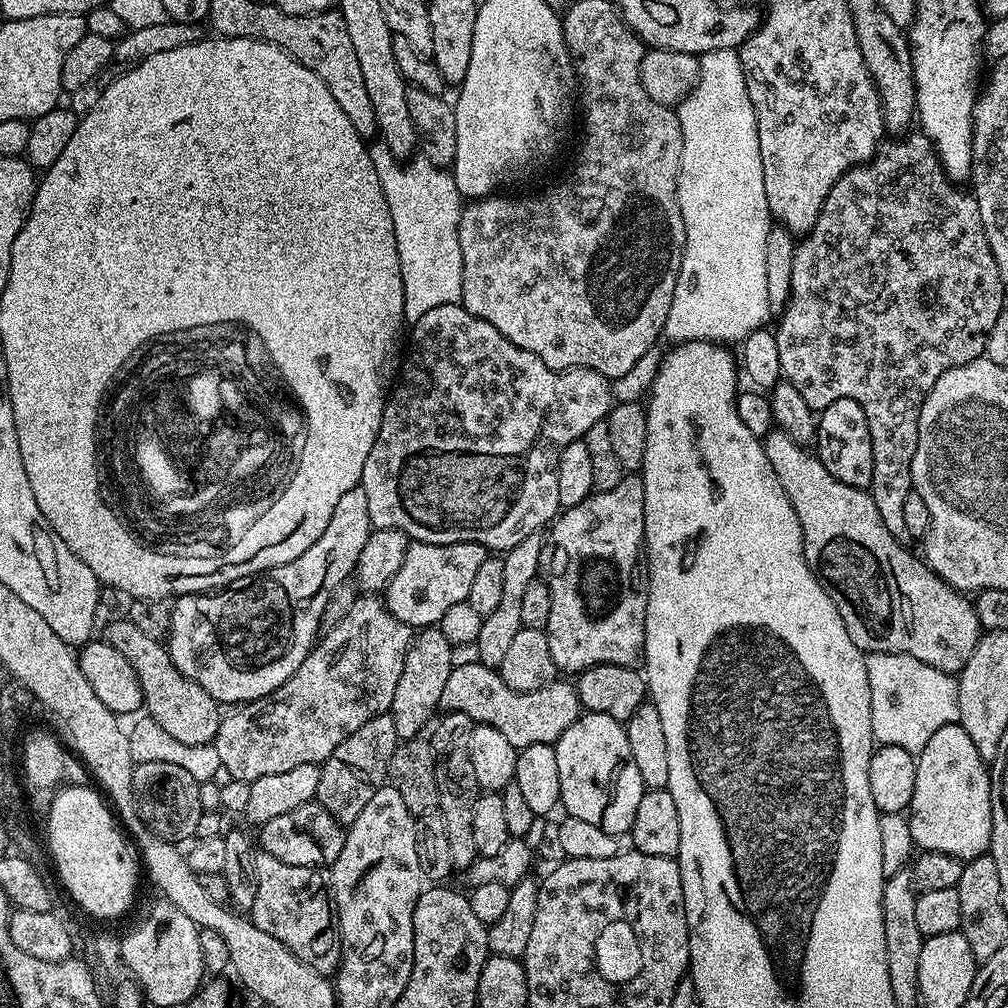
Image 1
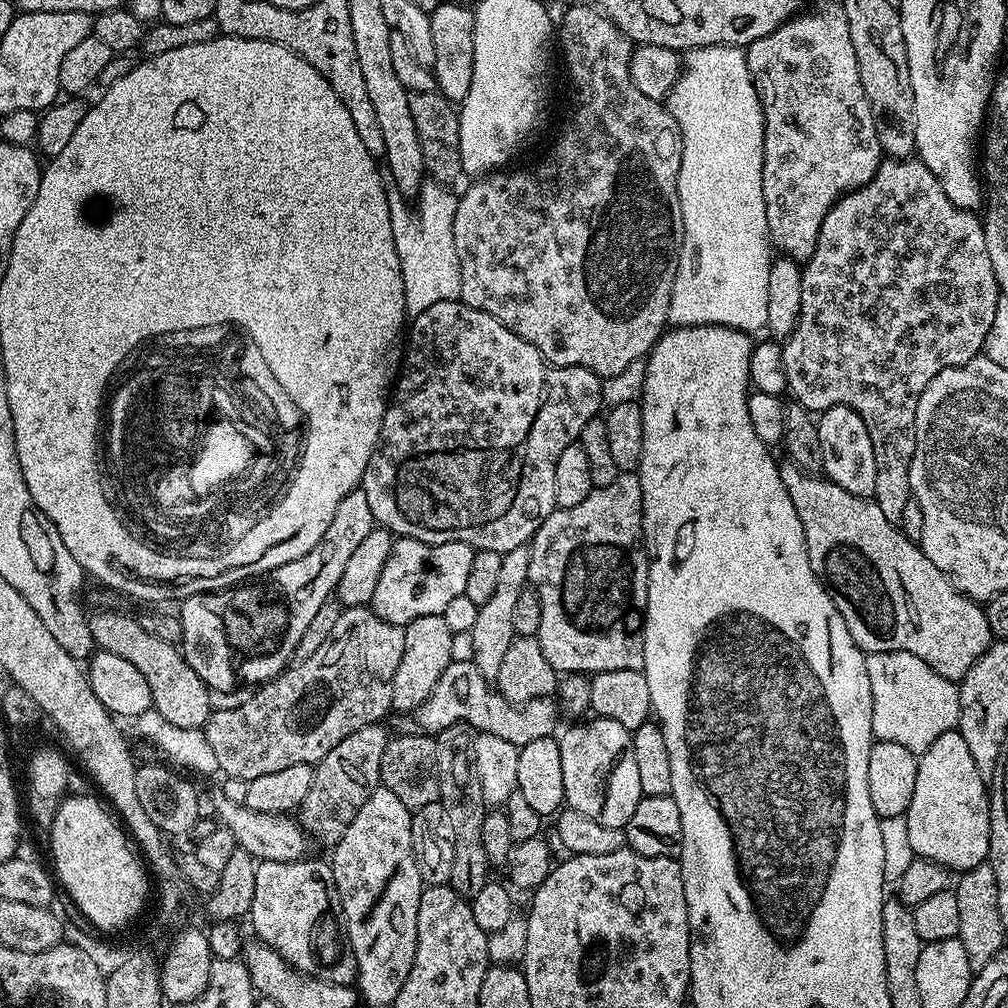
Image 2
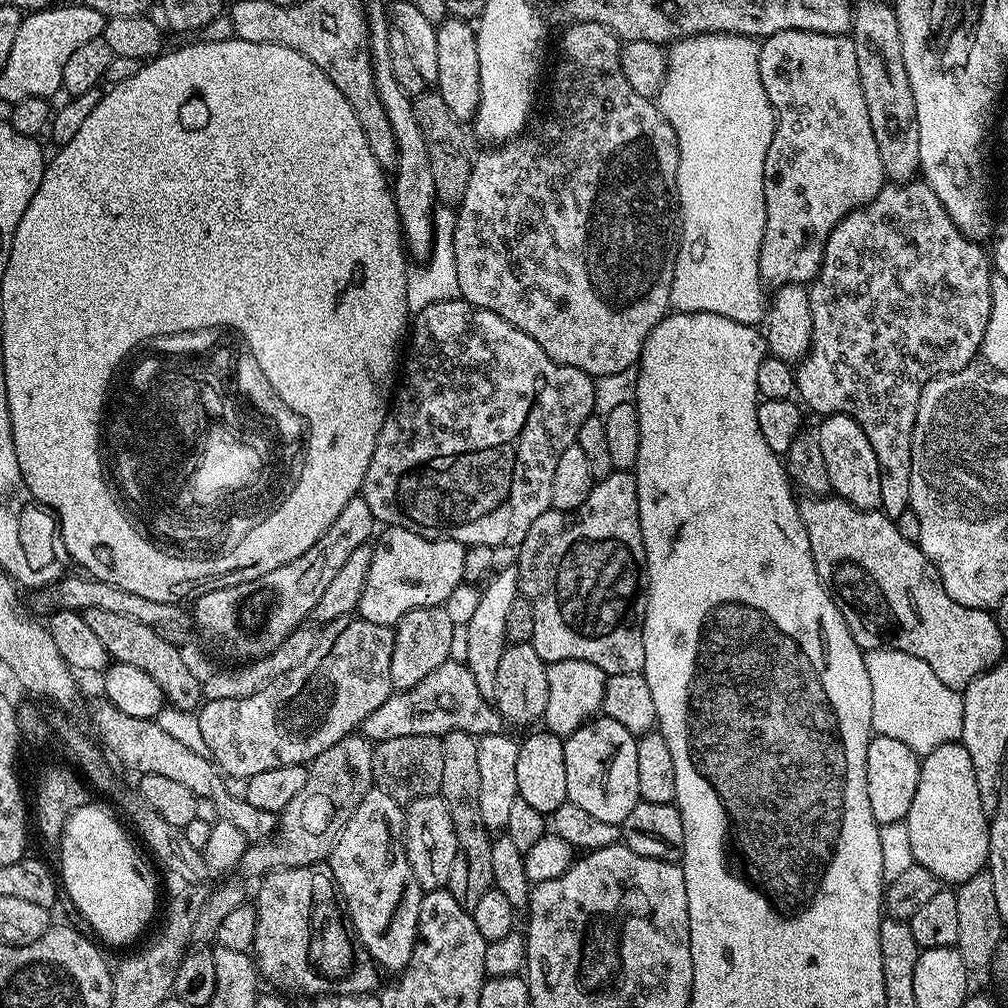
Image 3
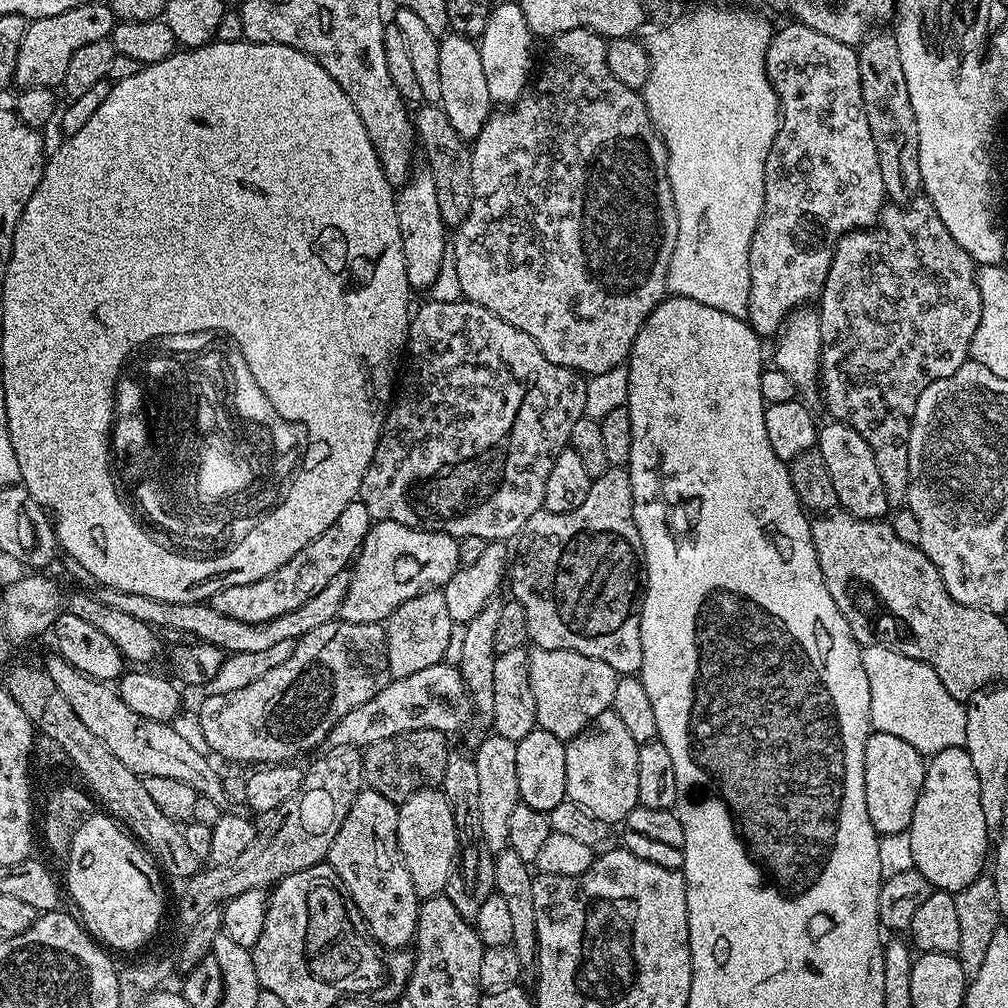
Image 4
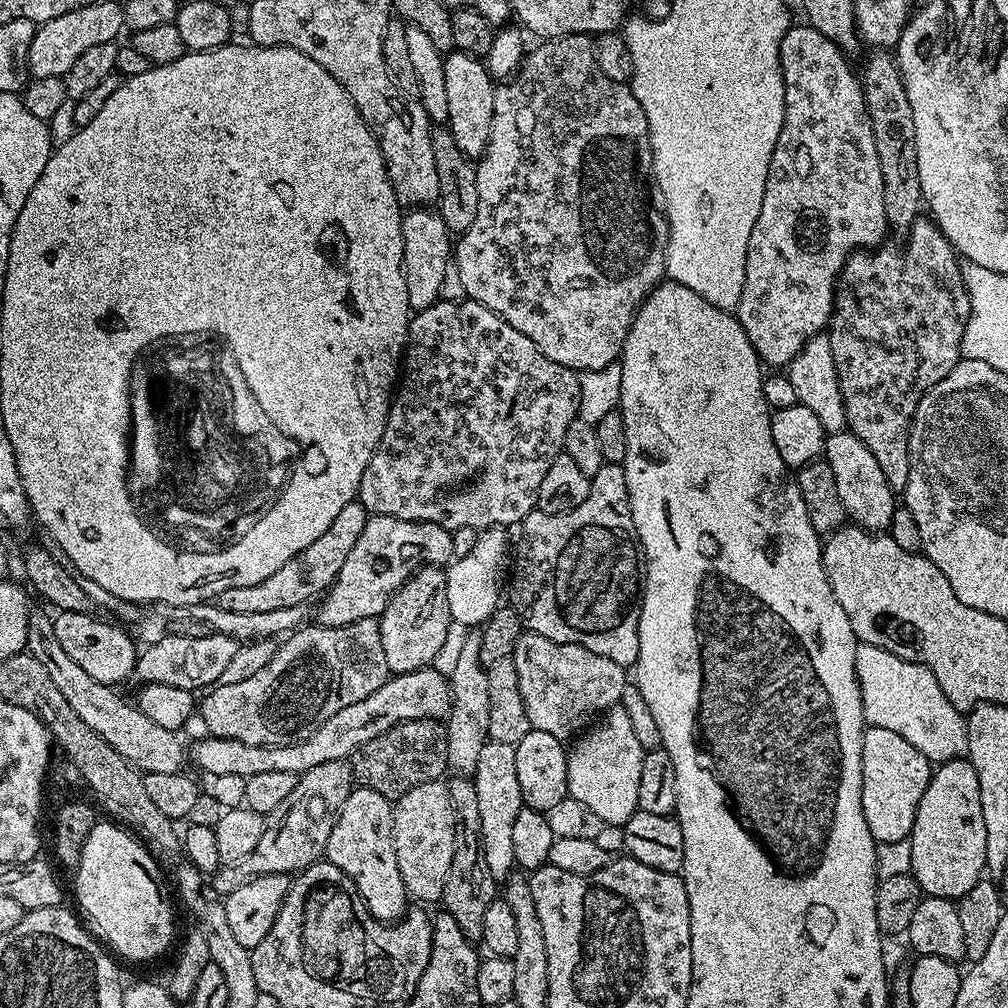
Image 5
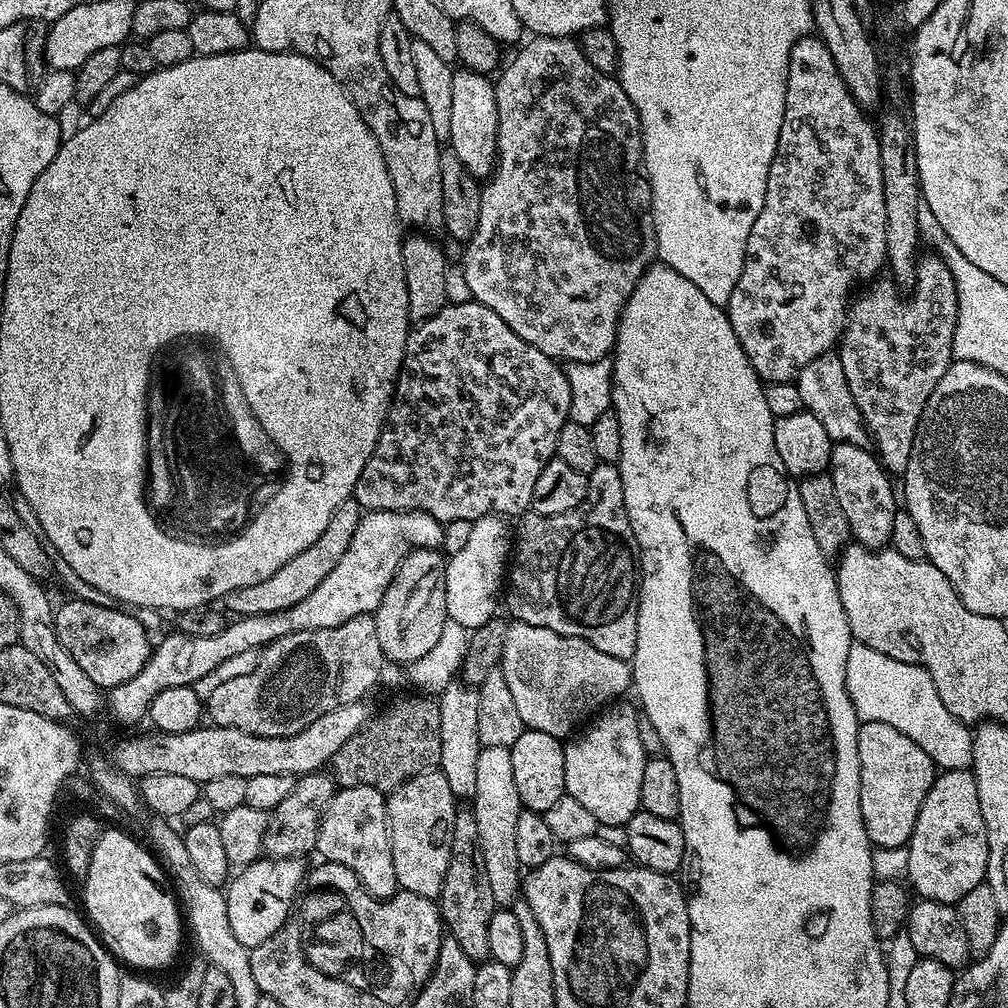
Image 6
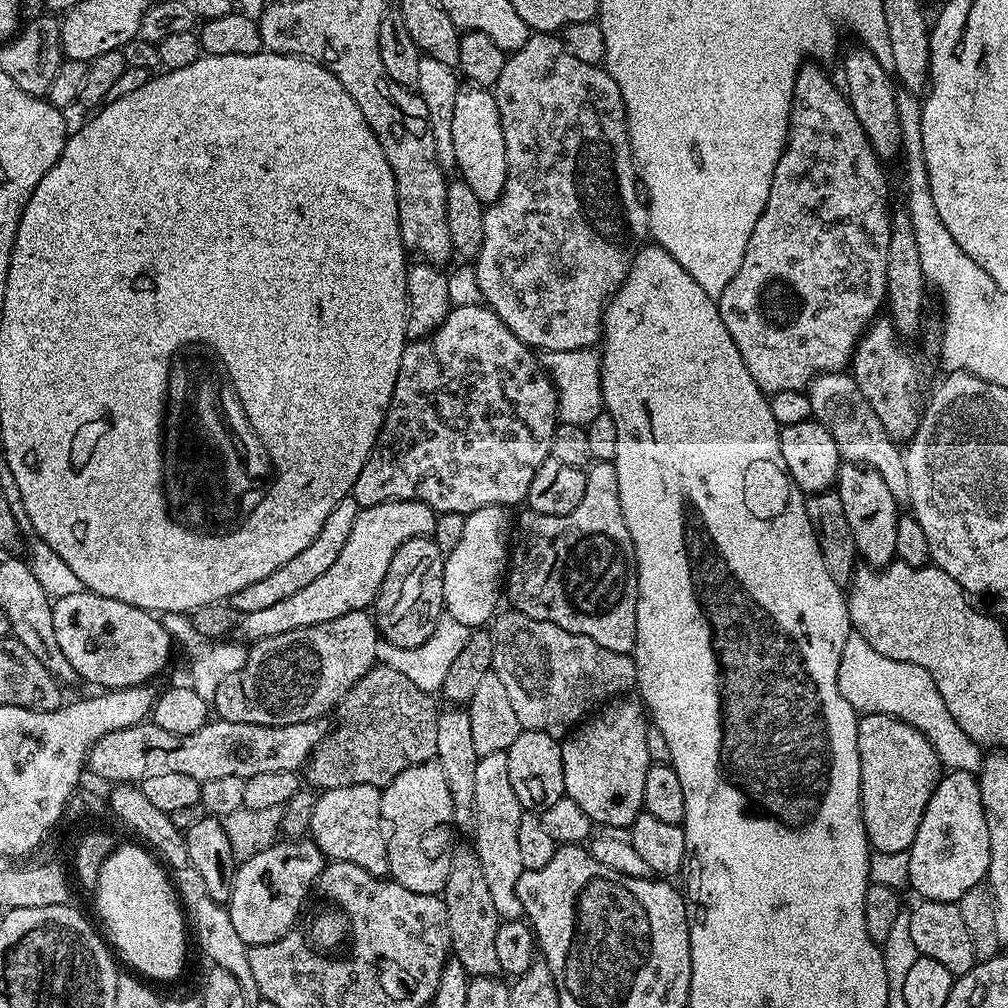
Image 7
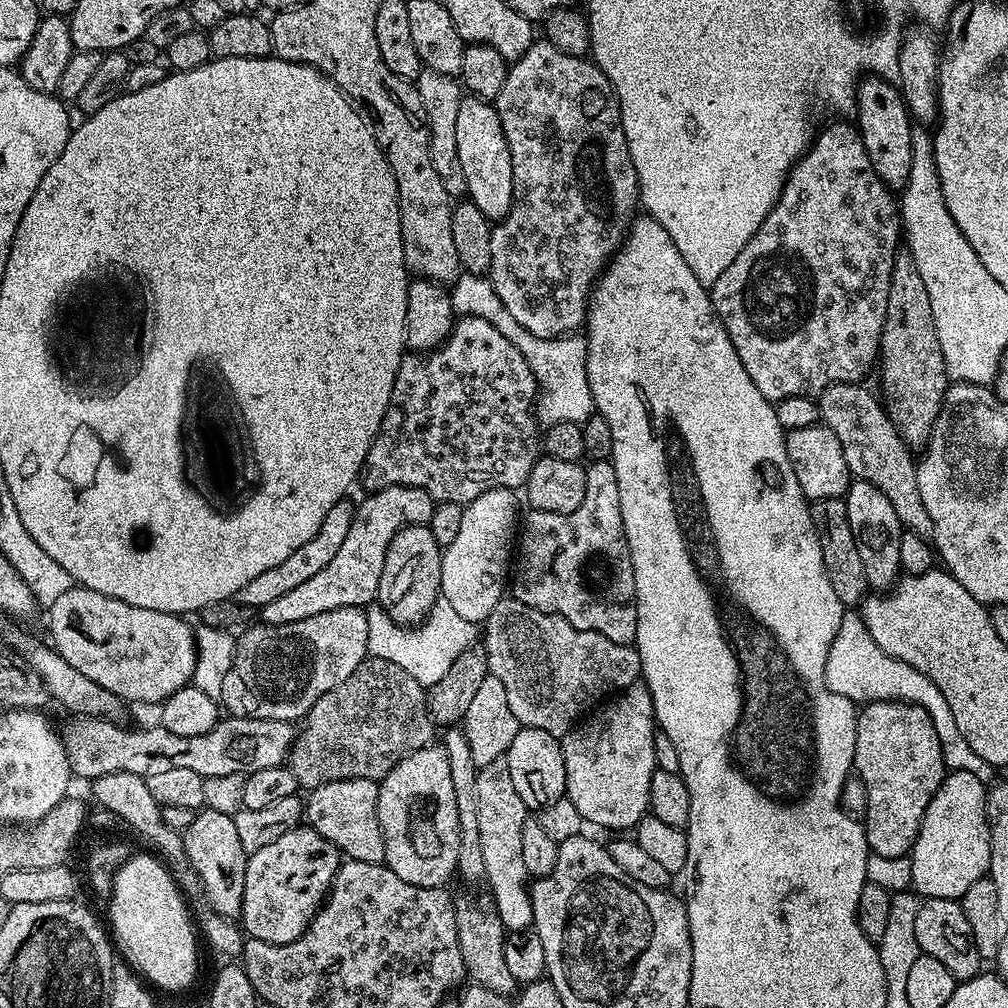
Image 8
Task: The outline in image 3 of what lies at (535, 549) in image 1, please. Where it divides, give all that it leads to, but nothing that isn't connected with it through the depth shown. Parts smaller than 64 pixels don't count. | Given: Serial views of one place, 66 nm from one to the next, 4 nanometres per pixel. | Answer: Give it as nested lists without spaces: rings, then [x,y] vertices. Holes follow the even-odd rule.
[[[515,566],[502,568],[483,585],[474,615],[471,616],[470,622],[464,625],[466,658],[463,663],[468,665],[470,674],[474,674],[474,682],[478,682],[478,690],[482,690],[485,698],[491,701],[495,701],[496,698],[494,685],[498,682],[498,665],[508,644],[506,618],[510,615],[510,605],[513,604],[514,598],[520,595],[518,570]]]

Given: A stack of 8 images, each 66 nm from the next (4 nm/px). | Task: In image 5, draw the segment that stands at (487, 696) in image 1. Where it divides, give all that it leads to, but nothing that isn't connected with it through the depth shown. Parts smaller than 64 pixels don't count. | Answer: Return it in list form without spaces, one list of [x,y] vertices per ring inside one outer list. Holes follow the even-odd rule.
[[[434,666],[419,668],[413,672],[402,672],[399,674],[389,675],[387,682],[378,686],[374,694],[362,698],[362,702],[354,702],[354,706],[346,706],[338,710],[331,718],[326,718],[310,738],[299,740],[293,744],[283,744],[282,746],[250,746],[246,742],[237,740],[219,740],[217,736],[211,734],[205,735],[205,740],[200,740],[196,745],[191,745],[190,760],[197,764],[202,771],[208,772],[209,777],[218,774],[242,774],[245,778],[254,774],[262,774],[273,770],[286,770],[297,774],[306,770],[314,770],[314,766],[322,766],[322,762],[334,762],[335,760],[348,760],[355,757],[356,752],[366,742],[386,734],[394,726],[402,722],[411,720],[438,720],[443,721],[447,717],[448,711],[452,708],[452,686],[448,683],[448,677],[437,671]]]

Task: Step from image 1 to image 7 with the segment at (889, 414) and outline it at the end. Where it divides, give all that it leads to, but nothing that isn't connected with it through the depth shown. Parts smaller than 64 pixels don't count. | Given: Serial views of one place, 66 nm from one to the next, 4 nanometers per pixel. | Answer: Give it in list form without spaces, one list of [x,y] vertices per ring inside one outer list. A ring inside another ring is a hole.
[[[891,319],[873,320],[854,350],[850,375],[858,382],[858,390],[862,390],[862,398],[866,398],[870,406],[874,406],[874,414],[878,414],[878,422],[886,426],[886,434],[890,434],[890,438],[897,442],[907,442],[914,438],[920,425],[920,413],[924,411],[926,403],[926,388],[924,392],[924,372],[920,369],[919,358],[899,339],[903,340],[892,325]]]

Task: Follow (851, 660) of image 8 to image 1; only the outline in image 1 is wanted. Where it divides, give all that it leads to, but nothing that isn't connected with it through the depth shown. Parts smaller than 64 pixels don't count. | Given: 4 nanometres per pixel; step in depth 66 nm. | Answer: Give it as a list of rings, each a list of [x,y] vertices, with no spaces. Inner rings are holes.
[[[869,652],[864,661],[870,678],[872,735],[877,745],[902,746],[902,750],[918,754],[942,726],[959,721],[958,680],[953,673],[934,670],[934,666],[901,652]]]

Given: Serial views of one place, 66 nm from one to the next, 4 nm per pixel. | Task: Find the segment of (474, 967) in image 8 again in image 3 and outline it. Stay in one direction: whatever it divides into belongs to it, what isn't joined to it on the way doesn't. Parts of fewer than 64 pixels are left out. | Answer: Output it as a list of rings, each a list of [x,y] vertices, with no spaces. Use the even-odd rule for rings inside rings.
[[[448,732],[442,737],[442,786],[439,796],[446,802],[446,810],[450,810],[450,818],[454,822],[456,835],[456,853],[454,866],[450,870],[450,878],[446,891],[454,894],[458,906],[471,910],[478,906],[482,894],[493,887],[490,870],[490,846],[492,840],[488,827],[482,822],[482,810],[478,810],[478,746],[477,737],[469,732]]]

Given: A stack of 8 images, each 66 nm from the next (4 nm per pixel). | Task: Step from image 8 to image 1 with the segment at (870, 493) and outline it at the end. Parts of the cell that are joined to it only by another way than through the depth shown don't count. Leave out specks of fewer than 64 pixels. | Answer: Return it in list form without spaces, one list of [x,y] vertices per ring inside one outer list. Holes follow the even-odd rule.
[[[838,398],[838,402],[830,402],[822,409],[816,425],[814,452],[819,456],[822,466],[826,466],[826,470],[838,478],[838,482],[846,482],[846,486],[855,488],[871,489],[874,478],[874,446],[866,414],[858,402],[850,398]]]

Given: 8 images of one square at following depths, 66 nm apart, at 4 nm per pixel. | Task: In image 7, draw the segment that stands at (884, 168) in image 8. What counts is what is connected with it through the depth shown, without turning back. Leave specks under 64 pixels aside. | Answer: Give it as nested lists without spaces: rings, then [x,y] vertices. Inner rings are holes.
[[[855,46],[844,56],[844,80],[842,88],[846,93],[854,114],[858,114],[858,122],[862,122],[862,130],[866,130],[866,138],[870,138],[870,146],[876,151],[881,162],[888,162],[901,155],[901,142],[898,122],[895,90],[897,81],[889,69],[874,58],[874,54],[866,47]]]

